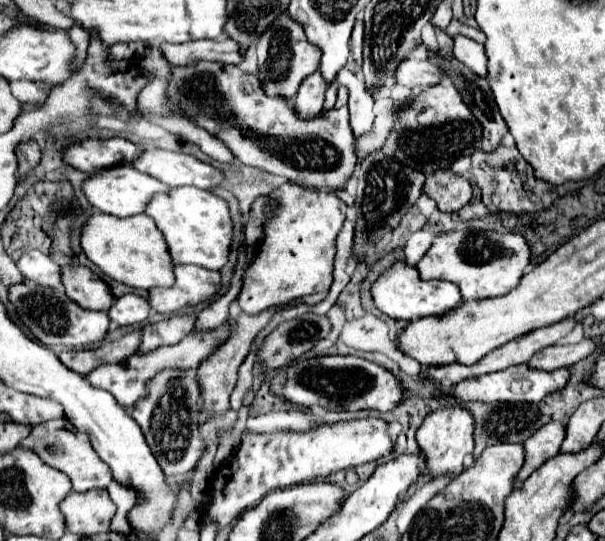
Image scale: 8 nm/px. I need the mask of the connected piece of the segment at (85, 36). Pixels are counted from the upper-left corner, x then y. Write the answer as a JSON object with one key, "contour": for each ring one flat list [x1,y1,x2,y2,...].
{"contour":[[73,27,71,31,69,31,69,37,71,37,71,41,75,43,75,47,77,47,77,53,79,53,79,65,85,61,85,51,87,51,87,47,89,47,89,33,85,31,85,29,79,29,79,27]]}

